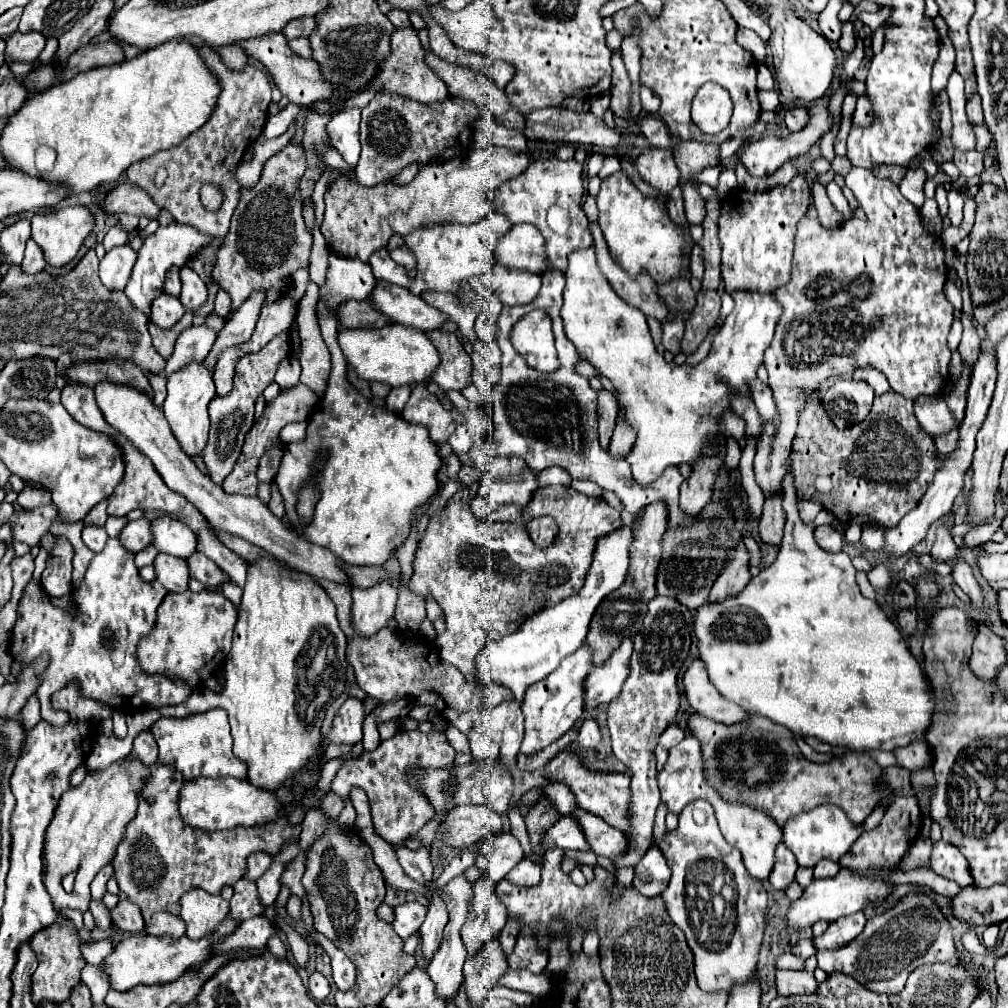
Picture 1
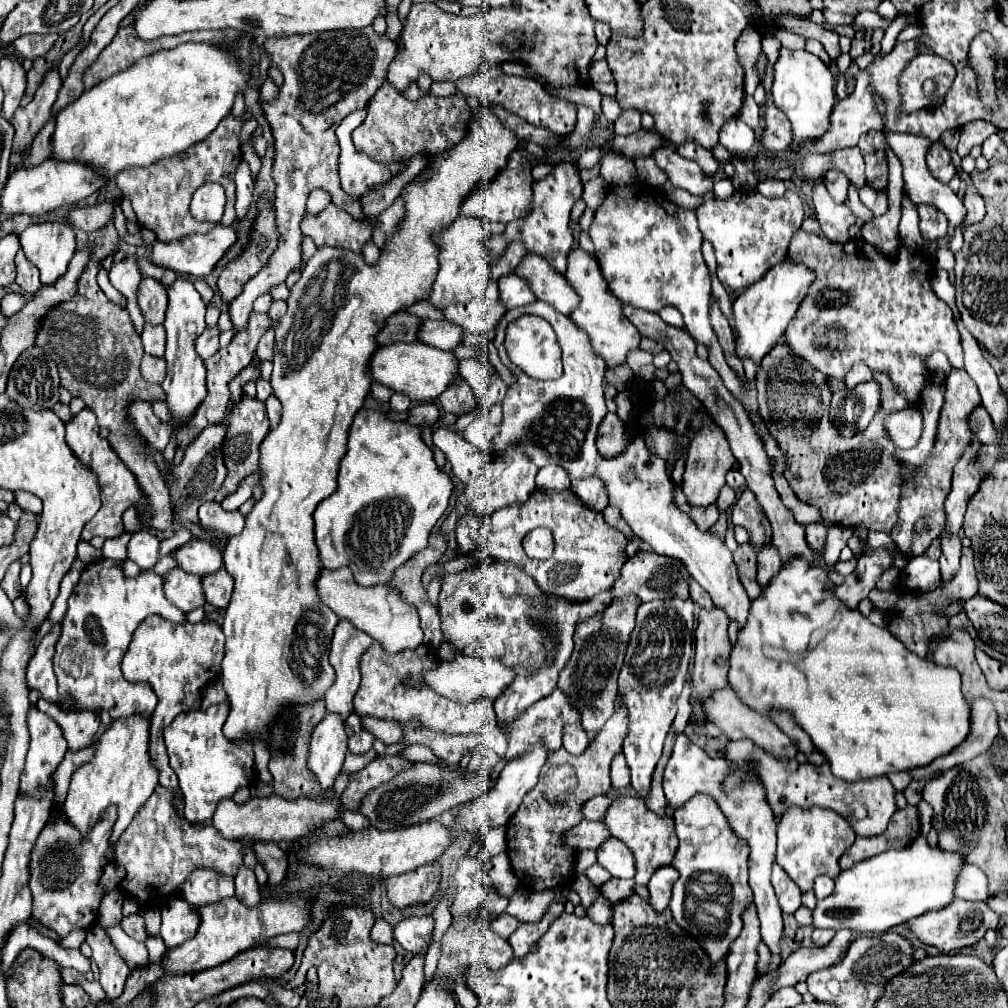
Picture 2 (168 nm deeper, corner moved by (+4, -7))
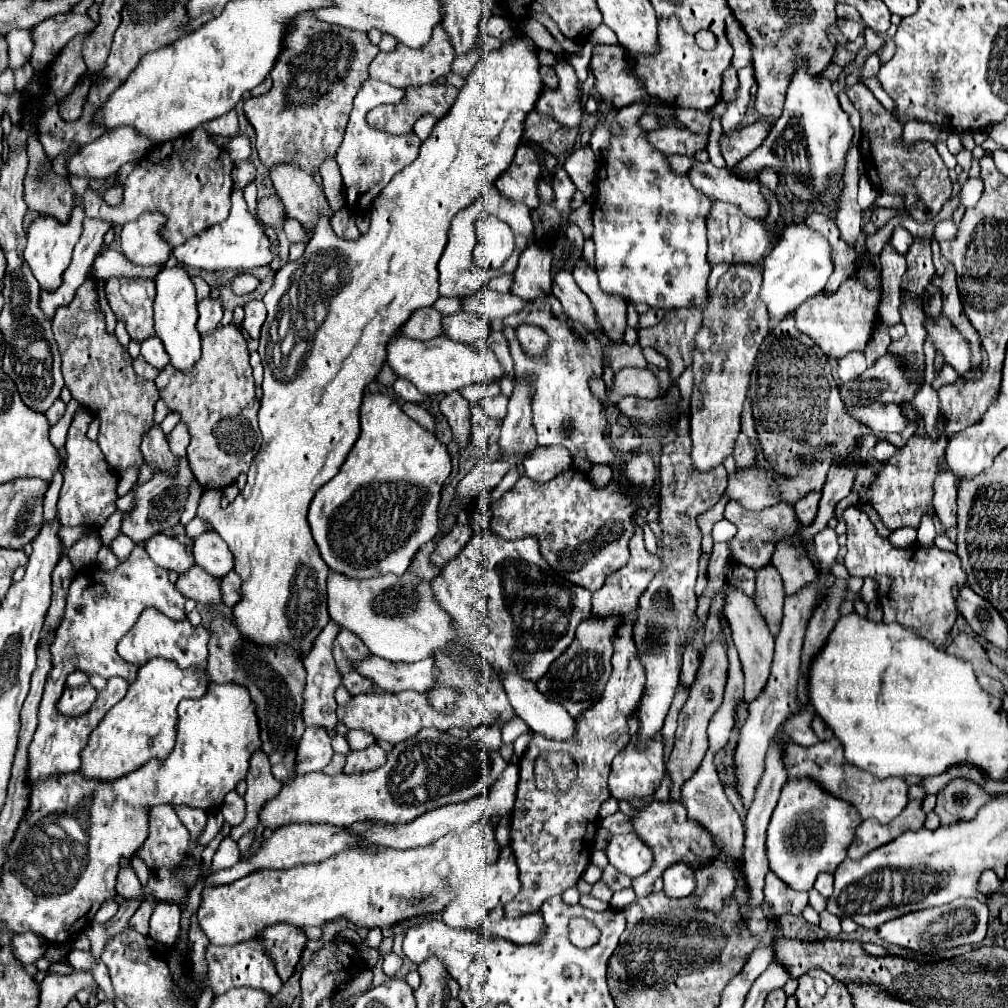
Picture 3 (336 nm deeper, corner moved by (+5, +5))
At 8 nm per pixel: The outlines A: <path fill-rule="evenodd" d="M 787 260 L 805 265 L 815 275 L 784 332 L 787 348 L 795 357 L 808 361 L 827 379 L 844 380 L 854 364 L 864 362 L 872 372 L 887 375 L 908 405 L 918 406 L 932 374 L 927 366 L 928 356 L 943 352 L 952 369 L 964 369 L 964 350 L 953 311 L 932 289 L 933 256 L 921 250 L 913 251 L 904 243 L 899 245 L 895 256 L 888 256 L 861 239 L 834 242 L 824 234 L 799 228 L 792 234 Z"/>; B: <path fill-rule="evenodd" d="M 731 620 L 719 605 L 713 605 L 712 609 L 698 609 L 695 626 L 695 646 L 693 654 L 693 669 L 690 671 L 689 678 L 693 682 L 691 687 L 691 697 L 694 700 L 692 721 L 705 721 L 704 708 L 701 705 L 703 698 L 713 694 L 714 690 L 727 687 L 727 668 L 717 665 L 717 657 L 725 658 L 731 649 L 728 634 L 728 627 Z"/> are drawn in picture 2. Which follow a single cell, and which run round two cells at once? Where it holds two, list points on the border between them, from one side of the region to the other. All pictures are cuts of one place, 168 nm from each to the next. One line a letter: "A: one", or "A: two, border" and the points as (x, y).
A: one
B: one

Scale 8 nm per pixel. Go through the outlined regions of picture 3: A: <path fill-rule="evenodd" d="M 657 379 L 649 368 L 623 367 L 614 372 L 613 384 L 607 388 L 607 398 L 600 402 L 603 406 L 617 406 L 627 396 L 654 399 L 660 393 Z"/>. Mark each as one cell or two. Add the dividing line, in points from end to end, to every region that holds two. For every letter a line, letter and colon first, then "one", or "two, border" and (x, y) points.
A: one

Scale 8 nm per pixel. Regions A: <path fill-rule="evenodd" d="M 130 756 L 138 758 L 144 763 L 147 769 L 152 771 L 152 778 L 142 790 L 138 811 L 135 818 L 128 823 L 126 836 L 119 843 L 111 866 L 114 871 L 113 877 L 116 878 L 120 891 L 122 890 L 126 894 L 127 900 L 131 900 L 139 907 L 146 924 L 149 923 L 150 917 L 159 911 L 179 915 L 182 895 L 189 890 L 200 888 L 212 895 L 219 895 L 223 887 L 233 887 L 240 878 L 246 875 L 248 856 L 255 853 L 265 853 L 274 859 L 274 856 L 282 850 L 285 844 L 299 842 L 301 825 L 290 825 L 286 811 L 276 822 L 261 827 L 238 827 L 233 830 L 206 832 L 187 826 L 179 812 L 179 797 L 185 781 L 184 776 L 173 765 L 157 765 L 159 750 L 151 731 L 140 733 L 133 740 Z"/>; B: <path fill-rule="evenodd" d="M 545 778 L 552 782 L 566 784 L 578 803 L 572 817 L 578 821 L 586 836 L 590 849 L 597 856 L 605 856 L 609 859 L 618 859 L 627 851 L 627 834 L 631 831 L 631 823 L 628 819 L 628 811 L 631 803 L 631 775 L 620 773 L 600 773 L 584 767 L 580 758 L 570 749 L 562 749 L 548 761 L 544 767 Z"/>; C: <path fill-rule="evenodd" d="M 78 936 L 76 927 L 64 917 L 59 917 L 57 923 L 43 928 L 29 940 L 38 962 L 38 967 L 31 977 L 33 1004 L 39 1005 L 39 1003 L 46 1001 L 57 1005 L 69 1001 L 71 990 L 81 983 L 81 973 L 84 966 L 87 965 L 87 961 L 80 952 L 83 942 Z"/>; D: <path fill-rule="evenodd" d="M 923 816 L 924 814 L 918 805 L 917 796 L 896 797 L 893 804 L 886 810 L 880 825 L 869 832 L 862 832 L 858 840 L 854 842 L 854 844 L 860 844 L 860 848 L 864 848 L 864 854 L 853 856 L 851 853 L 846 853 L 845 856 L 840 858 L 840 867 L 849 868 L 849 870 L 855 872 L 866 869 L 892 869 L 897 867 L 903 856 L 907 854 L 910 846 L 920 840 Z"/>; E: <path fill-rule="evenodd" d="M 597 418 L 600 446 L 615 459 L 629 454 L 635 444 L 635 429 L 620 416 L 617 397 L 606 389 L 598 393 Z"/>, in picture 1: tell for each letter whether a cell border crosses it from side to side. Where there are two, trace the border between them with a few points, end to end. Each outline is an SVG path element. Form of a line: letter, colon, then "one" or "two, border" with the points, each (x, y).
A: one
B: two, border (579, 807), (594, 813), (608, 824), (625, 833)
C: one
D: one
E: two, border (619, 415), (616, 418), (608, 450)

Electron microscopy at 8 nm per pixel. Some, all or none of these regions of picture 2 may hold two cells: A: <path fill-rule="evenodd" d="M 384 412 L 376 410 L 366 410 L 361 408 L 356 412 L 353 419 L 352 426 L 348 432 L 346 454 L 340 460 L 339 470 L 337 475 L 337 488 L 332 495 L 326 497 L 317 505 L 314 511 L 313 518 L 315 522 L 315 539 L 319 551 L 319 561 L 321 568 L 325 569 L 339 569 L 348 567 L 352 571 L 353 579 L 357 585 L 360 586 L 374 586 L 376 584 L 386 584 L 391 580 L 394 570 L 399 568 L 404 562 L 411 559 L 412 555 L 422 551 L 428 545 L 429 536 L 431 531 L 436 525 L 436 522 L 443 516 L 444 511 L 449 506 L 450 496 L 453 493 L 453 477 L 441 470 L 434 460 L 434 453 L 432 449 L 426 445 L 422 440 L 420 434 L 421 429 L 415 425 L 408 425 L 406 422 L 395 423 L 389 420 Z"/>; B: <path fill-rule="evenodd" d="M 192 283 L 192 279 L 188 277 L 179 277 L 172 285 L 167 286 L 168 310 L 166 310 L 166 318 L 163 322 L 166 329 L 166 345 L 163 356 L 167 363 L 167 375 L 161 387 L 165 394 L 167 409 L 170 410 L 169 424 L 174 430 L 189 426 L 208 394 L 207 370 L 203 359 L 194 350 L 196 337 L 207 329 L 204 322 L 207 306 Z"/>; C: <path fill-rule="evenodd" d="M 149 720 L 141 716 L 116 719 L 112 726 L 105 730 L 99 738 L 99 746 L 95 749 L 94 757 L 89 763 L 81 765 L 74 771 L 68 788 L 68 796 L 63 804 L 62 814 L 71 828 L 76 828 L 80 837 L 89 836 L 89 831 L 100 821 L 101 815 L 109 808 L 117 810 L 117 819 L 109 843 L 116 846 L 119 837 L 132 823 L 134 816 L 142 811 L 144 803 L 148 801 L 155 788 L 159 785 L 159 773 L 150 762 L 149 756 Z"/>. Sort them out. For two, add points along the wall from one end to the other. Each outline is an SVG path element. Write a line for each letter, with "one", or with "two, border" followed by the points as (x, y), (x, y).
A: one
B: one
C: one

